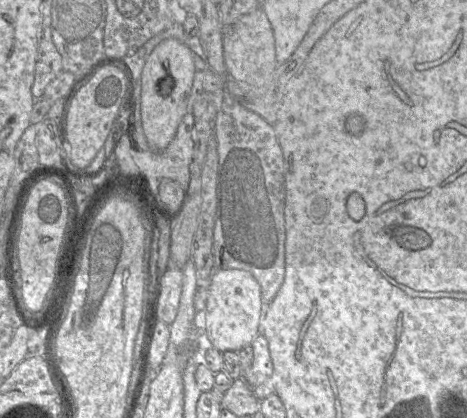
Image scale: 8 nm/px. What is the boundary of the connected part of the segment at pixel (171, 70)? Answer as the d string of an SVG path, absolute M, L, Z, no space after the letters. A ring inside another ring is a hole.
M176 39L160 42L146 60L141 74L141 119L149 146L155 151L164 151L173 141L178 126L187 114L187 103L195 76L193 52Z

